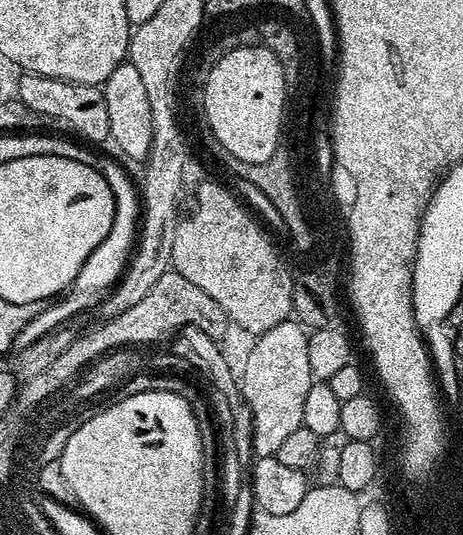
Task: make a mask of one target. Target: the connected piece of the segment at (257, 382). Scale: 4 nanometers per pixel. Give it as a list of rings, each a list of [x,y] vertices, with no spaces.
[[[295,319],[278,323],[278,327],[270,327],[270,331],[259,334],[253,340],[256,342],[244,361],[244,374],[238,377],[238,384],[254,419],[252,452],[256,457],[274,457],[286,438],[302,428],[302,407],[314,380],[308,358],[308,335],[309,330]]]

